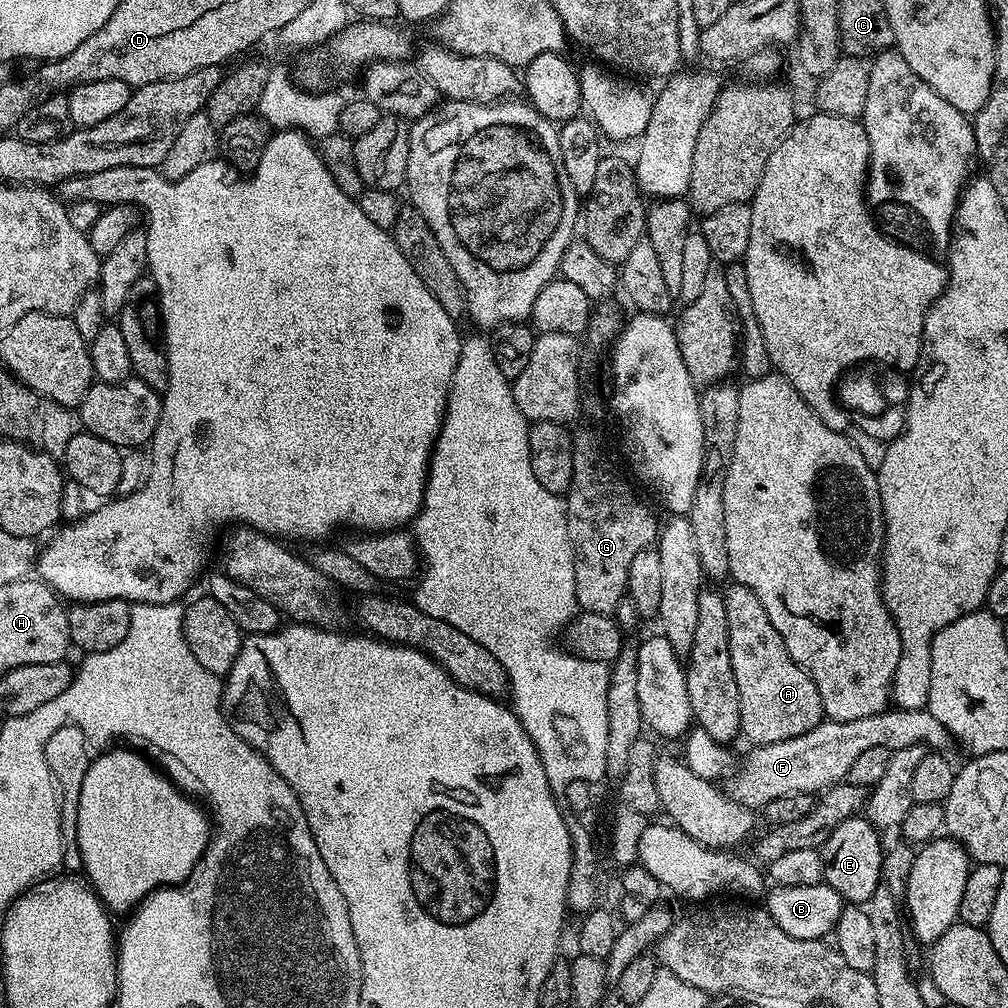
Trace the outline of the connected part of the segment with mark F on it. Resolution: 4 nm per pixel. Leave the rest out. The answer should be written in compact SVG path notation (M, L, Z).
M893 707L891 710L885 710L878 714L870 714L870 718L854 718L854 722L838 722L837 720L829 720L827 718L821 720L818 726L814 726L814 730L806 730L806 734L798 734L798 738L786 738L782 742L770 742L769 744L761 744L753 747L752 753L745 758L744 761L739 761L738 767L733 771L730 777L730 795L734 802L738 802L742 806L751 808L753 810L763 810L767 804L774 802L774 798L782 798L785 794L819 794L827 790L827 788L833 788L835 784L842 784L847 781L848 771L850 766L855 760L858 759L858 754L863 754L866 750L871 750L873 746L886 746L886 750L890 750L892 753L902 750L902 746L914 746L915 744L922 744L925 747L933 748L936 750L942 750L946 748L947 742L950 742L948 731L944 726L927 709L919 708L918 710L906 710L905 708Z

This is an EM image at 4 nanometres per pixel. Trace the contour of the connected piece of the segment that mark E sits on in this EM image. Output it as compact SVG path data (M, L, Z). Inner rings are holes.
M863 815L852 816L838 826L822 845L824 857L824 883L829 884L840 899L849 905L863 906L882 887L884 848L880 844L881 833Z

